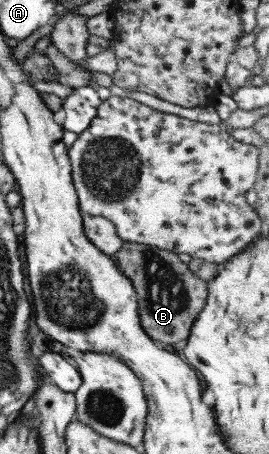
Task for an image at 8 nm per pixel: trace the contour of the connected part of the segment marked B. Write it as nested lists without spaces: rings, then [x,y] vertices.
[[[123,242],[112,258],[120,273],[132,283],[137,298],[140,324],[149,339],[159,346],[161,344],[172,346],[177,341],[186,339],[193,320],[204,306],[208,292],[206,282],[193,274],[185,263],[181,263],[177,254],[145,244]]]

